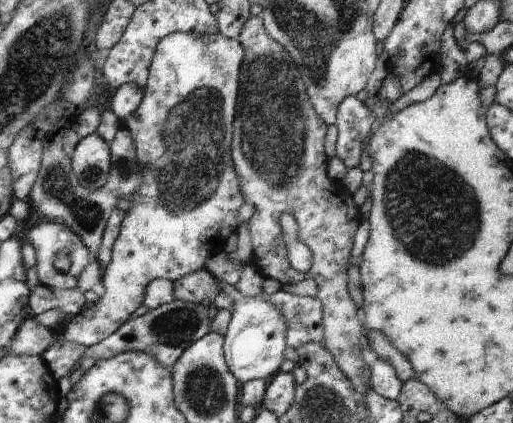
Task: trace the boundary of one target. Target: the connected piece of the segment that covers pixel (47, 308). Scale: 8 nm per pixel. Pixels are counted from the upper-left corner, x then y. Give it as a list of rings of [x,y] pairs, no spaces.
[[[39,282],[30,291],[28,299],[28,305],[33,309],[35,320],[51,328],[55,324],[60,324],[66,314],[72,316],[80,314],[86,300],[94,303],[99,296],[92,289],[83,293],[79,288],[64,290]]]

